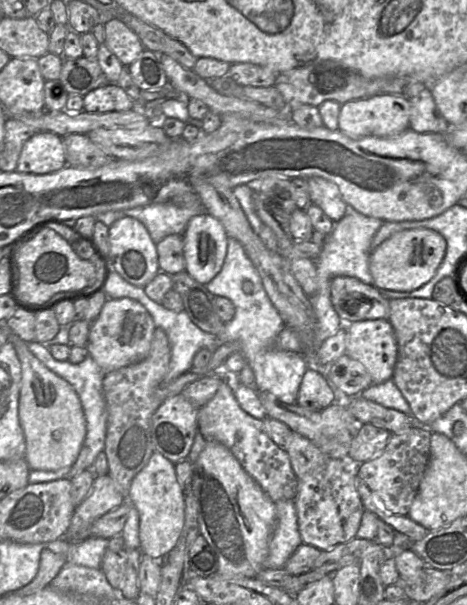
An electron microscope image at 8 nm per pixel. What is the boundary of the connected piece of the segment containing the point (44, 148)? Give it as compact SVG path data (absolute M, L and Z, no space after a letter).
M36 132L23 145L16 170L20 173L48 174L66 166L62 137L51 132Z

